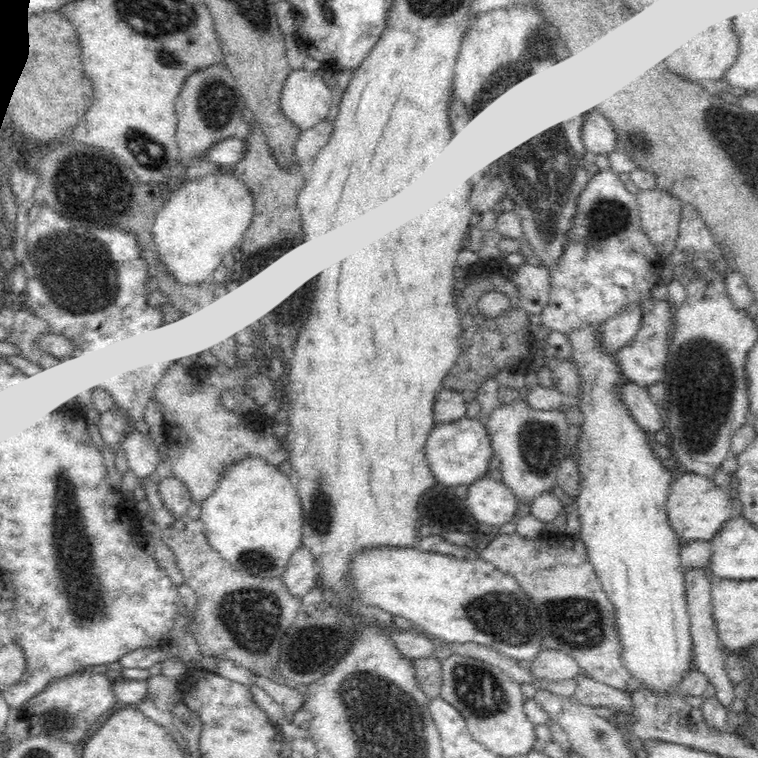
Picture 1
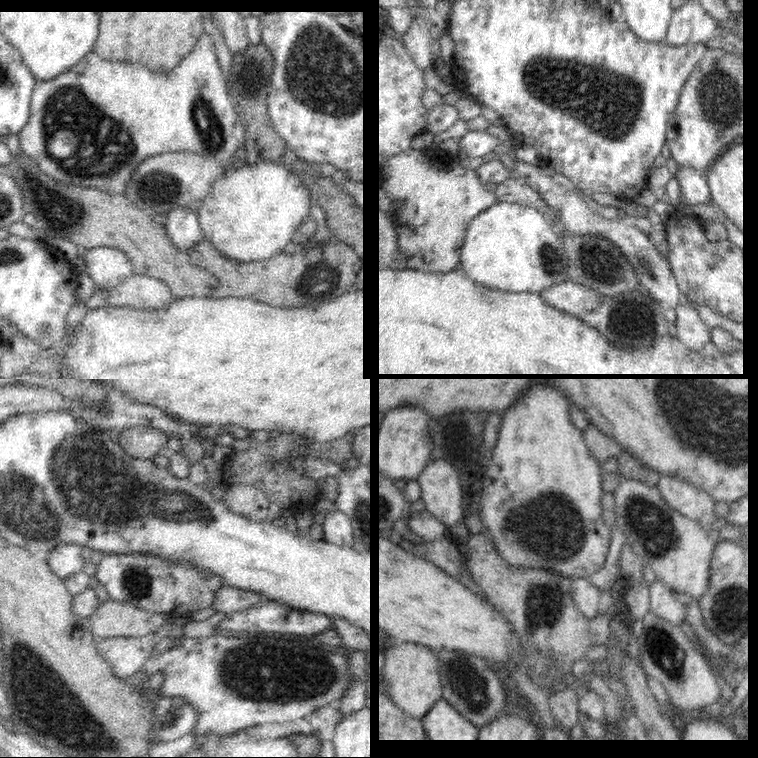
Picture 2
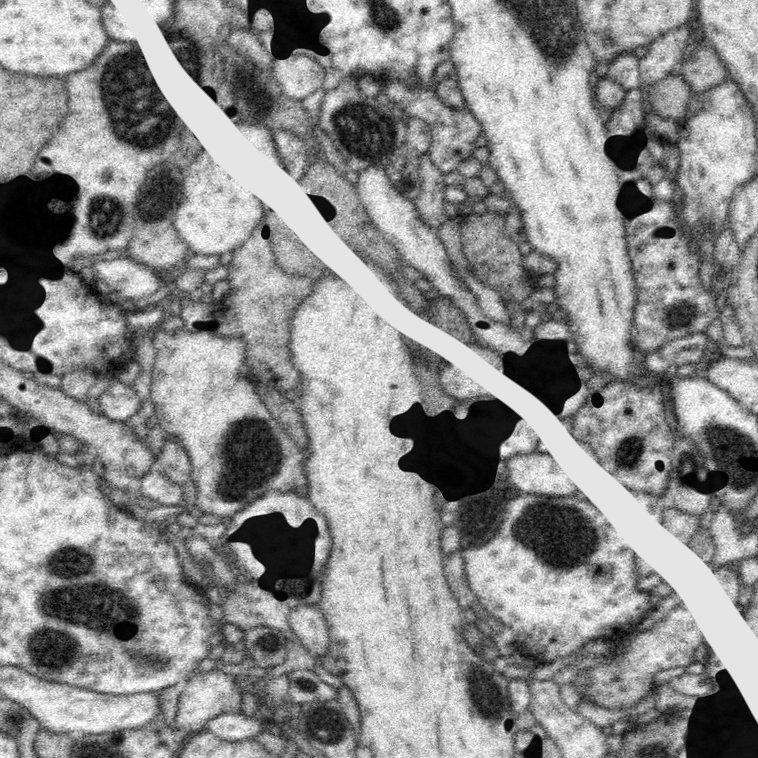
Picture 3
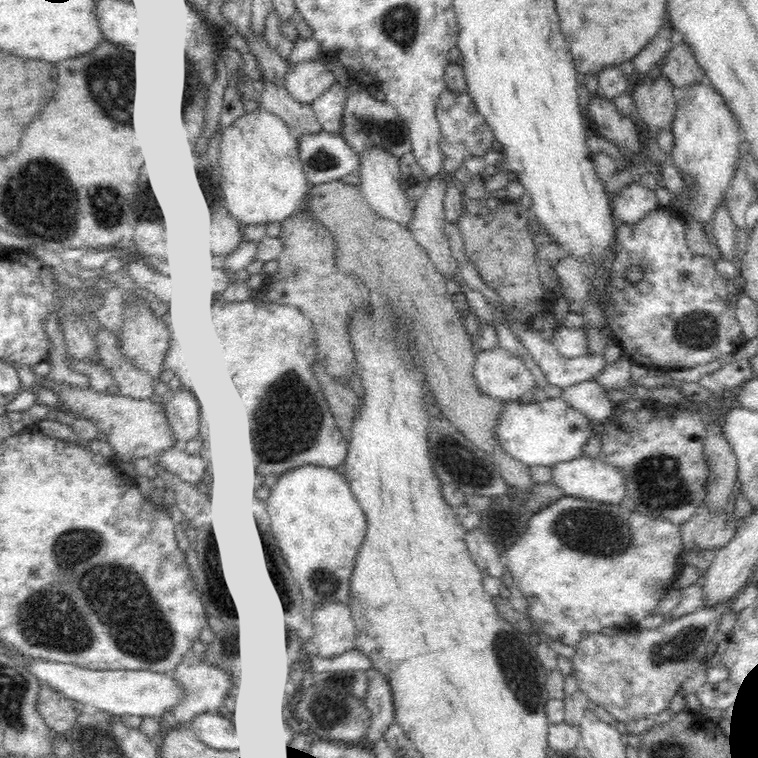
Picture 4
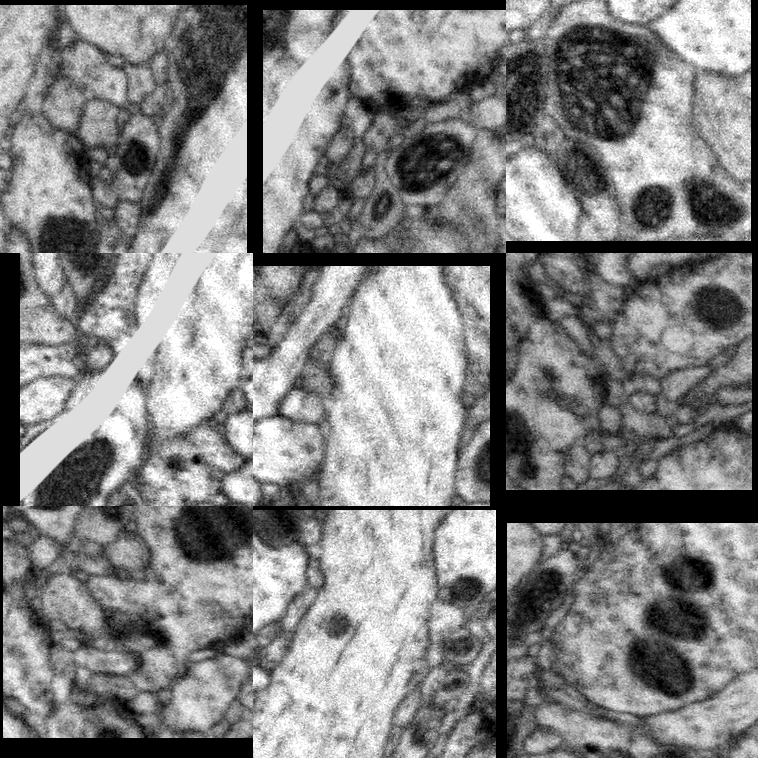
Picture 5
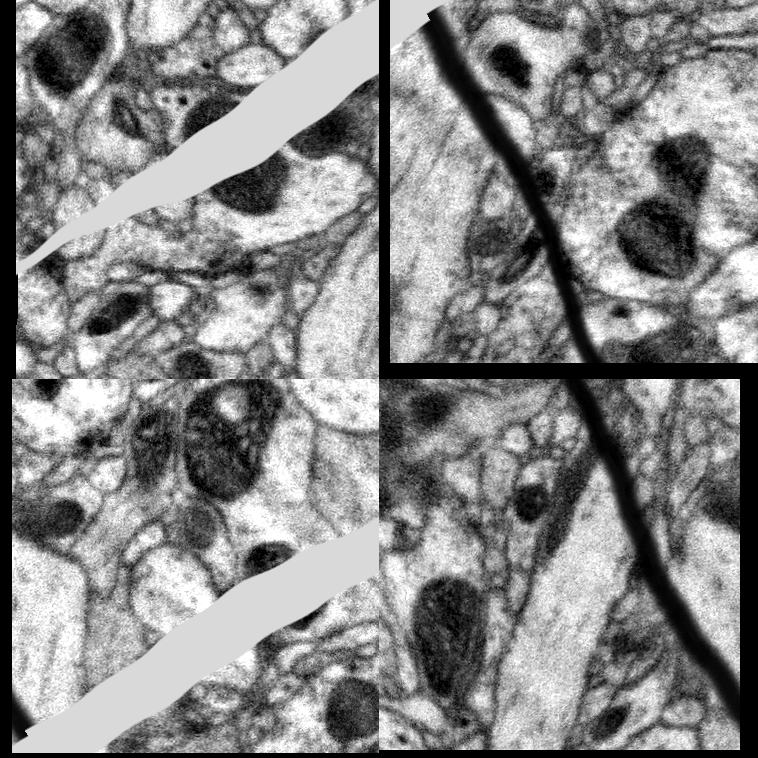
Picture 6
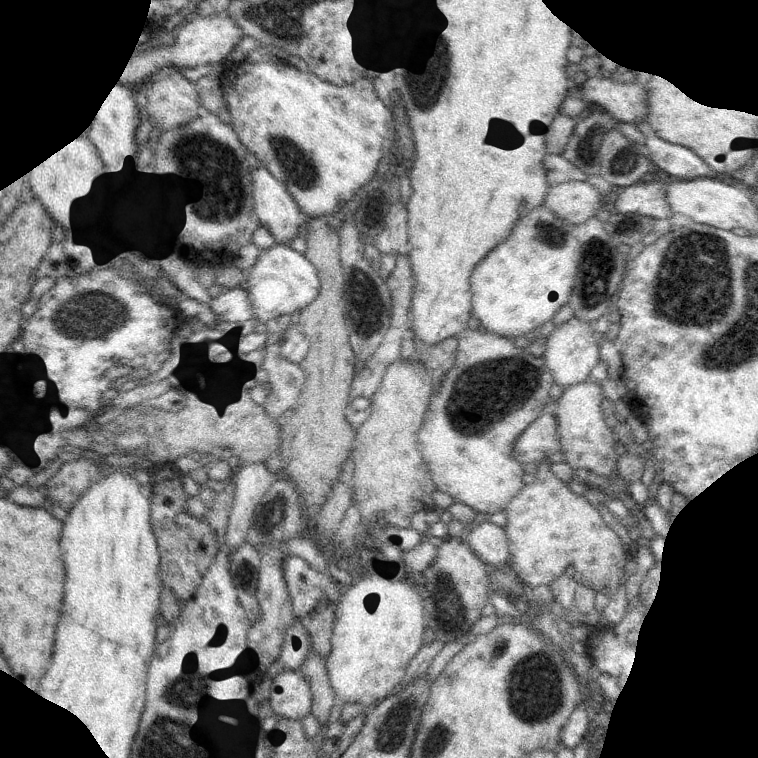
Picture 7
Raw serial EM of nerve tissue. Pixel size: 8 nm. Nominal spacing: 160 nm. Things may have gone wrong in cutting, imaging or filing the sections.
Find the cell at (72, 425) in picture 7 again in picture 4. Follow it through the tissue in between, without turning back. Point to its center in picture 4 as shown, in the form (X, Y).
(636, 198)

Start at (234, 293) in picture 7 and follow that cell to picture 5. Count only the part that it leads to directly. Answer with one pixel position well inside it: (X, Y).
(245, 431)

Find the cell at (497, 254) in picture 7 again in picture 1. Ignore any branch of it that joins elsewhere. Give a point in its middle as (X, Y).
(255, 520)

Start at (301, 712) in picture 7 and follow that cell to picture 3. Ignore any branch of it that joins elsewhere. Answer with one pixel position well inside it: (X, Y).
(300, 77)

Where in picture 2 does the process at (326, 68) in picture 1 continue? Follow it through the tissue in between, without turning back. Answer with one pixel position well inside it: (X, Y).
(22, 277)

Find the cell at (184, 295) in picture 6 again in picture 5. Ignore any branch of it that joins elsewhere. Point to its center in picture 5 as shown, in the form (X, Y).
(97, 661)

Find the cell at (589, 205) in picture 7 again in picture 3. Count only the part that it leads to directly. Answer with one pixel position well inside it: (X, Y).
(309, 625)

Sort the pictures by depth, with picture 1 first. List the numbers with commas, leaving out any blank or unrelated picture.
1, 2, 6, 5, 3, 4, 7

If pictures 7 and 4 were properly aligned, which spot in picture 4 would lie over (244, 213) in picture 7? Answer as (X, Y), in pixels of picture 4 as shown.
(635, 466)

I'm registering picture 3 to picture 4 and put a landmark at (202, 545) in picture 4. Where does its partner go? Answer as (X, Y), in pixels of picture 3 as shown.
(213, 564)

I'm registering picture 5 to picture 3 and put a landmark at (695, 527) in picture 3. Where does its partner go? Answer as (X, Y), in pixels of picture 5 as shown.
(92, 530)

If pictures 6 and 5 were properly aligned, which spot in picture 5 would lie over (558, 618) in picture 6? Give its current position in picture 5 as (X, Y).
(217, 273)

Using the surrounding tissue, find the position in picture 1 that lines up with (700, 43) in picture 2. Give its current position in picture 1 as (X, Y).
(8, 695)

